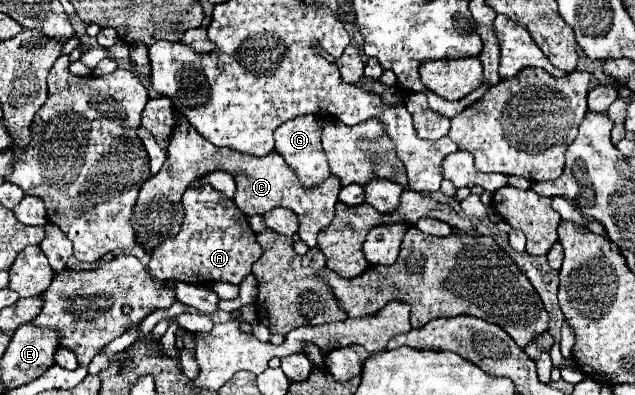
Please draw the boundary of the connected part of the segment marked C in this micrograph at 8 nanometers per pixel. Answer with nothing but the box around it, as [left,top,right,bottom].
[132,114,340,252]

